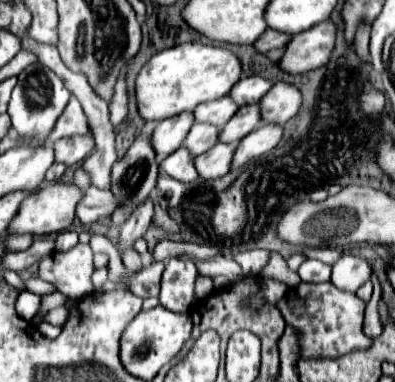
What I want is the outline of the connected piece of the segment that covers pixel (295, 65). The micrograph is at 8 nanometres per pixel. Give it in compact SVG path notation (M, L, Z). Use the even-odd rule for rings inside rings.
M326 20L314 28L290 36L290 44L278 62L280 70L288 74L306 74L324 66L330 60L336 38L336 26Z

